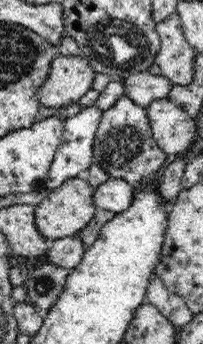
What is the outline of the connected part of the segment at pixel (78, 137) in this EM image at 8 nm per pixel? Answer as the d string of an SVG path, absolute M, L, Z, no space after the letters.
M94 105L80 110L73 117L64 119L64 132L60 145L56 150L49 172L41 183L42 190L54 191L67 179L83 176L86 173L87 169L93 164L93 140L100 121L102 121L102 115L104 115L104 111Z

